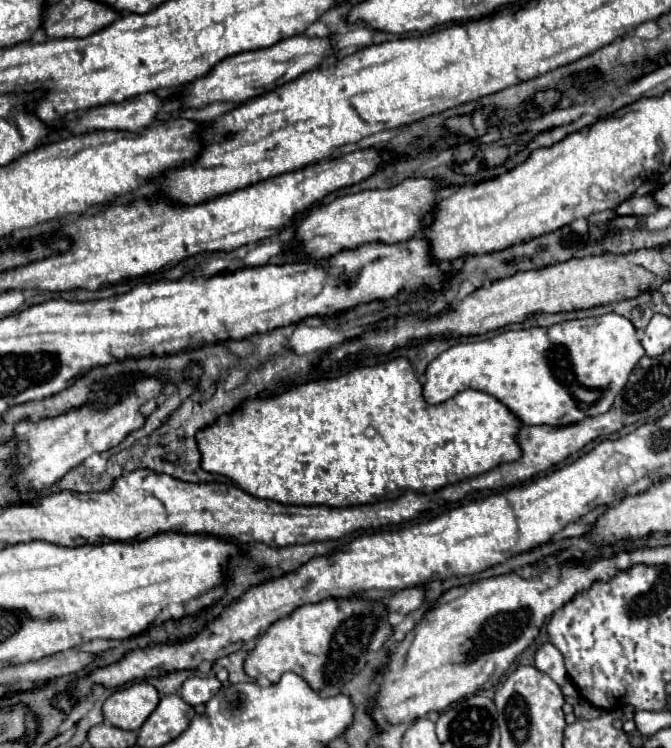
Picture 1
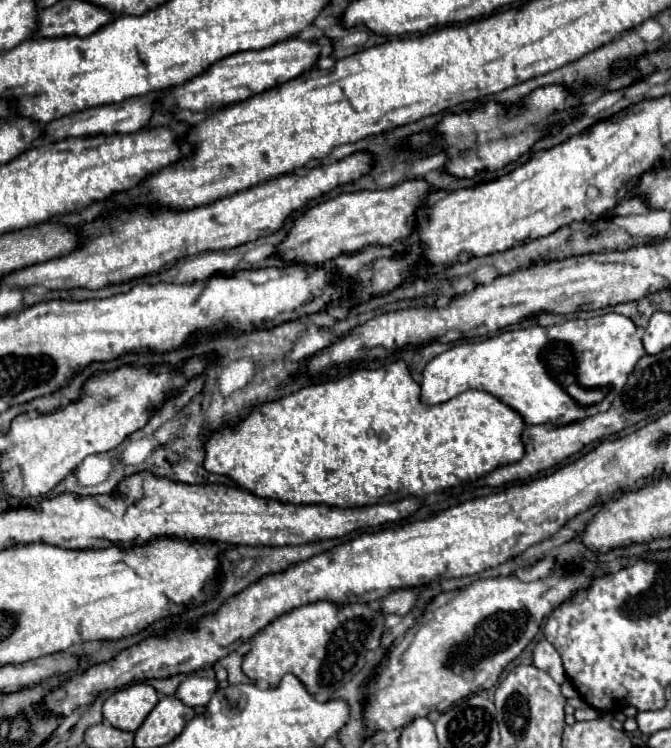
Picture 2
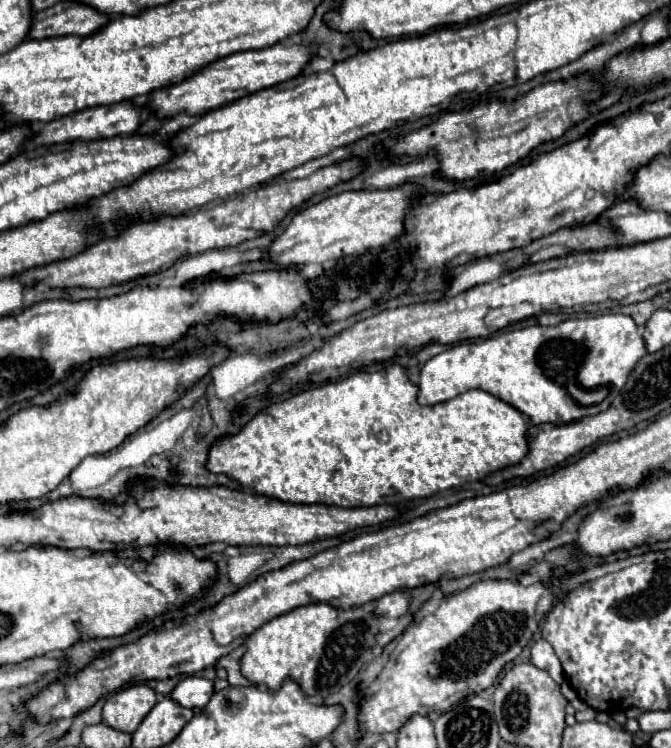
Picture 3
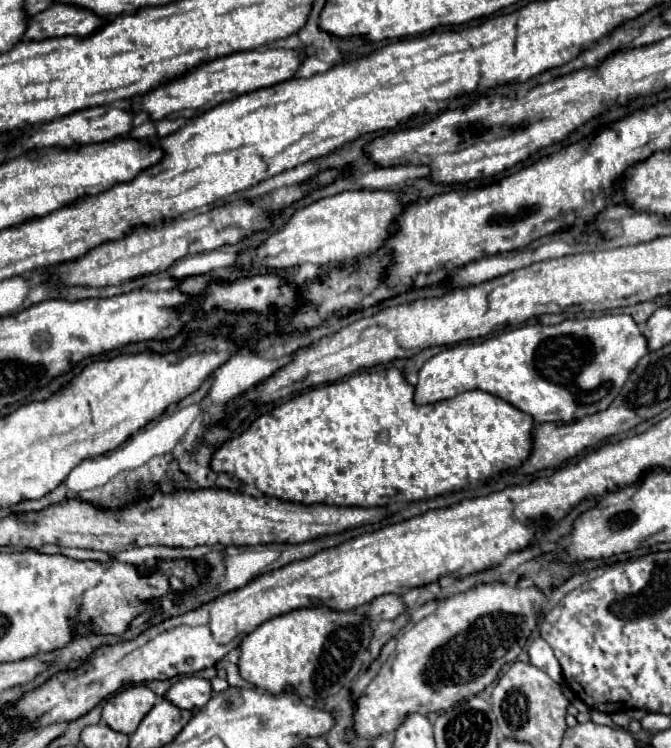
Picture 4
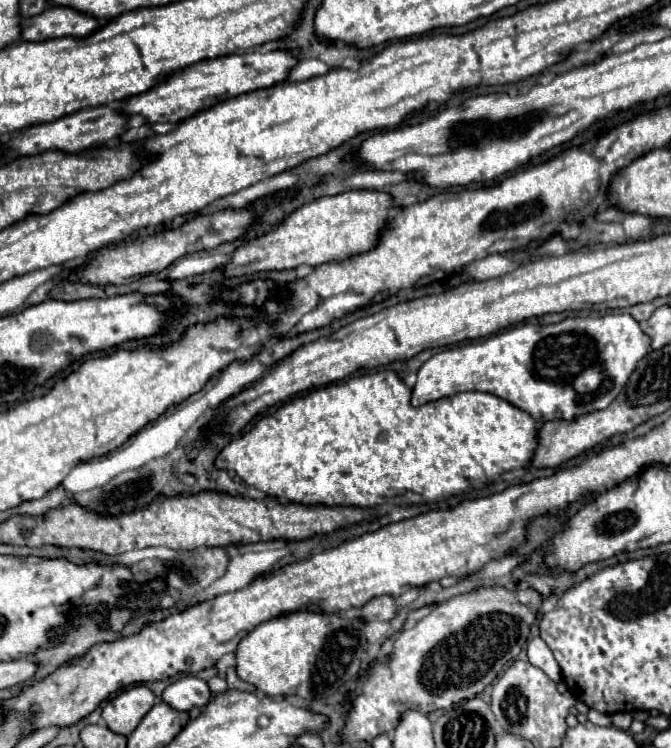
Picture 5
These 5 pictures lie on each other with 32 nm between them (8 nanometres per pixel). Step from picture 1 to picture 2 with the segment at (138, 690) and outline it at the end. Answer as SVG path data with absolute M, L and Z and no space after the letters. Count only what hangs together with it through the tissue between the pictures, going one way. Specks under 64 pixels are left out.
M132 684L116 690L104 702L104 720L114 728L136 732L158 702L158 692L150 684Z

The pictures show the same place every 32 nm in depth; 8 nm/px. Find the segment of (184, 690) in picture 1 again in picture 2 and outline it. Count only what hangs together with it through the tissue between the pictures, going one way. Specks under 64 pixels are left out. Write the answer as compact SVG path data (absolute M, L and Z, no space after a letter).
M186 676L180 682L180 686L176 688L174 696L182 704L186 704L190 708L196 708L196 706L206 706L214 692L216 692L216 680L200 678L200 676Z

